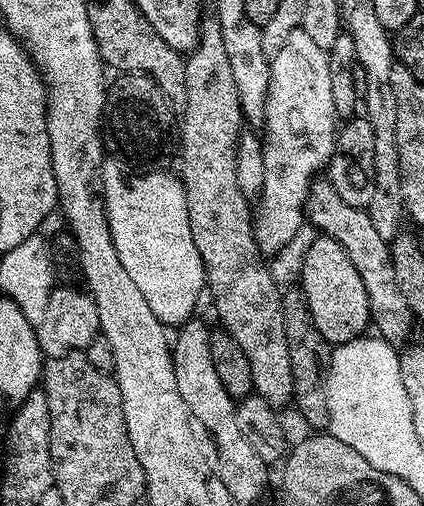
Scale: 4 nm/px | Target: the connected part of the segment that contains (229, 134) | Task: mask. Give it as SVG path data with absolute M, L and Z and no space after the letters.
M208 17L200 24L200 40L195 49L184 60L186 73L186 101L182 108L184 120L178 123L179 178L184 184L186 205L190 217L190 233L200 254L202 275L212 286L216 298L216 311L220 314L223 330L238 341L246 361L250 361L252 389L262 396L270 406L283 409L293 402L294 373L290 369L290 349L286 345L286 329L282 329L282 291L276 288L276 279L264 268L260 246L252 229L254 211L249 199L238 189L236 168L236 146L242 130L242 116L238 89L234 89L234 73L222 42L222 29L215 18Z

